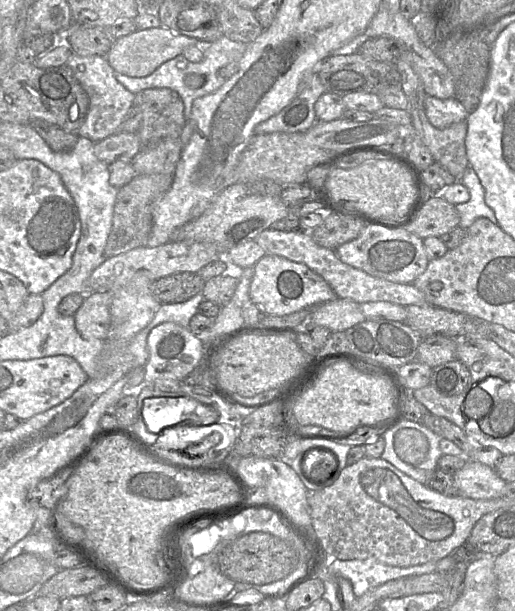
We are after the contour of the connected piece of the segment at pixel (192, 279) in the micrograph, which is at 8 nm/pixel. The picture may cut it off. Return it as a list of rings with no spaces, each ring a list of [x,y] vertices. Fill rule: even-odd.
[[[180,272],[151,284],[151,292],[160,304],[182,303],[201,293],[204,280],[197,273]]]

